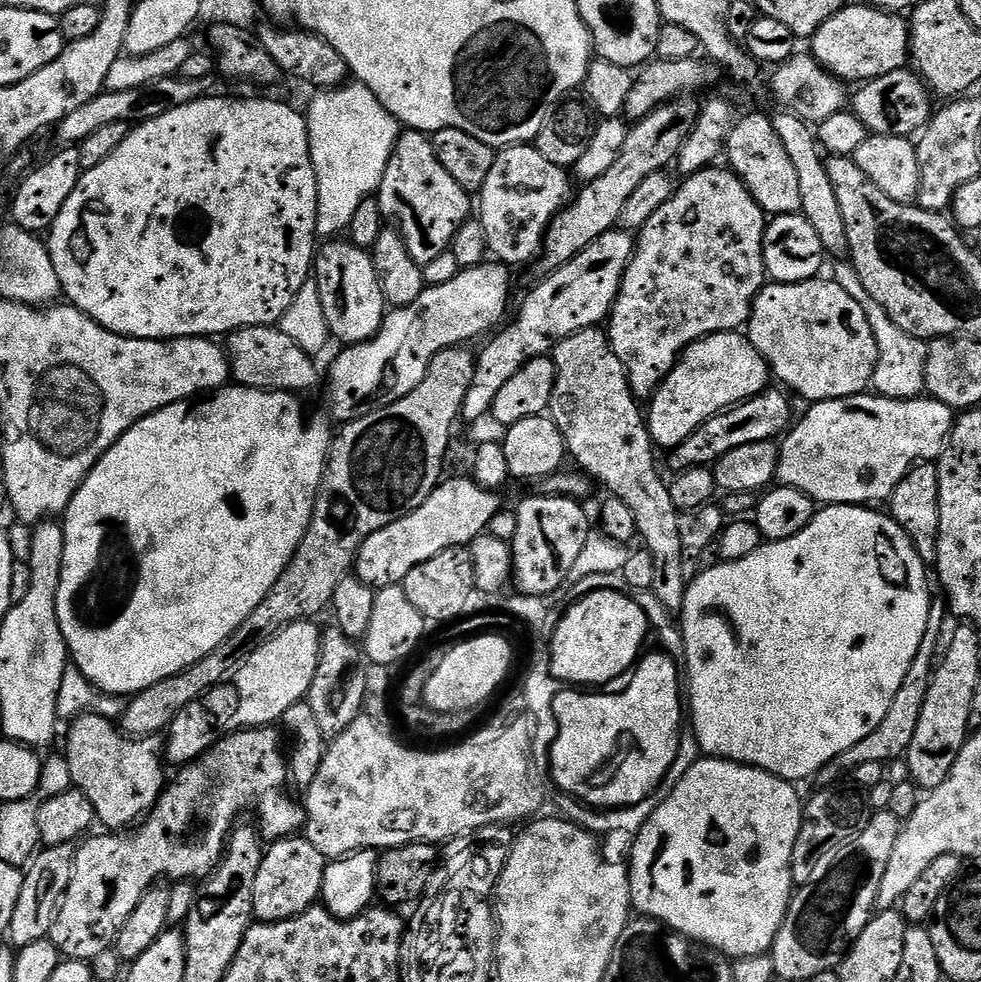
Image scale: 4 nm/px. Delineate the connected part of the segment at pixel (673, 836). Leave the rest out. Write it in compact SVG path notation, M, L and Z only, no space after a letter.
M699 758L690 766L682 780L667 789L668 797L661 799L657 809L642 826L632 840L632 860L628 877L632 891L632 907L641 917L659 922L663 927L679 932L715 950L729 958L751 958L771 953L772 943L786 918L786 910L792 901L794 885L792 883L792 859L794 858L794 842L798 842L798 830L802 826L804 804L802 796L796 793L797 785L791 780L783 780L761 768L751 768L749 764L736 764L733 760L715 758Z

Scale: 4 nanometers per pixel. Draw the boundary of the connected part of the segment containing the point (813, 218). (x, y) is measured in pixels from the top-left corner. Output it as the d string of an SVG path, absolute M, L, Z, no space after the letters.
M780 110L777 113L777 116L773 115L771 117L771 121L774 130L778 134L778 138L782 138L782 147L786 149L786 154L790 157L790 162L794 162L794 171L798 174L798 190L802 193L800 212L814 226L814 230L818 230L818 238L822 238L822 246L825 253L847 253L848 243L846 242L846 226L842 222L842 209L838 207L838 194L834 194L834 186L830 183L828 165L825 157L822 155L821 149L818 147L813 125L787 110Z

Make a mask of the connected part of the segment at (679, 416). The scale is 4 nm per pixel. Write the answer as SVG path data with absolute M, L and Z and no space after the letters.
M719 332L694 342L680 356L674 370L670 370L647 405L646 423L653 445L660 450L676 449L710 417L726 412L744 400L759 396L769 384L768 363L748 341L747 335L740 332Z

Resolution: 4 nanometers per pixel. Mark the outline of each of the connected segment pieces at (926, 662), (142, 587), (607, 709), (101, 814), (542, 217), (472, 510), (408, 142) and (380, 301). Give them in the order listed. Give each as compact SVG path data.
M942 598L933 599L918 654L914 658L914 662L910 662L910 670L906 670L906 678L902 678L902 686L898 686L898 694L894 694L894 702L890 702L890 710L886 710L886 718L882 718L882 722L878 722L878 726L874 730L870 730L870 734L866 734L866 738L862 738L862 742L850 746L850 750L838 754L838 758L834 758L829 764L822 766L822 770L818 770L814 777L815 783L818 782L817 785L835 785L837 782L843 781L840 780L843 776L847 777L865 762L878 762L879 760L888 762L891 761L890 759L898 759L899 756L901 759L907 753L910 741L914 738L914 729L918 727L918 718L922 714L922 702L926 702L926 690L930 690L934 659L940 650L940 638L946 618L948 619L947 601Z
M225 386L200 399L175 400L170 406L139 420L90 470L82 486L74 494L67 512L63 513L64 565L62 582L58 586L58 622L68 643L68 651L75 667L104 694L128 698L146 690L206 658L210 650L218 650L254 610L270 594L274 582L294 558L306 530L310 526L324 469L328 466L328 452L332 448L334 428L328 424L308 424L304 421L301 398L291 391L264 391L260 388Z
M671 658L663 659L658 667L658 672L633 671L632 680L621 692L561 690L553 702L558 722L558 736L552 746L550 773L550 780L560 787L561 793L571 796L585 806L605 810L630 808L636 803L642 803L657 791L656 787L660 788L663 785L682 745L682 672Z
M86 712L82 716L76 717L67 725L68 728L68 745L64 748L64 756L68 759L68 776L73 785L79 788L80 791L86 794L86 798L90 798L90 802L96 811L96 819L102 825L105 824L105 829L108 830L128 830L133 826L139 825L144 817L152 811L152 808L160 801L160 793L166 787L166 779L164 780L164 768L166 769L166 740L163 735L157 734L154 736L146 736L143 738L133 738L125 734L109 717L100 715L99 712Z
M531 143L512 144L508 148L499 149L494 158L494 166L482 182L478 193L478 219L485 230L485 246L487 251L499 263L515 266L528 264L537 259L542 251L544 236L548 232L550 222L567 206L574 195L573 177L569 169L550 162Z
M471 478L465 480L448 480L437 484L436 489L406 518L398 518L398 522L390 522L390 526L382 526L366 542L362 542L362 550L358 550L358 558L354 565L354 574L364 584L379 590L391 584L403 584L406 574L414 570L414 566L422 566L422 562L430 562L434 554L442 554L447 548L462 548L471 545L474 538L485 535L488 523L502 503L495 491L483 488Z
M401 131L392 151L392 161L378 193L380 209L385 221L391 222L402 234L406 250L414 262L426 265L434 262L438 254L449 251L450 237L473 215L473 197L458 182L450 180L446 166L438 162L431 139L423 132Z
M340 238L321 243L314 257L314 283L322 294L322 310L326 310L326 322L330 326L333 337L337 341L341 340L341 345L366 342L384 325L386 305L380 279L369 249L359 248L357 244L345 242Z

